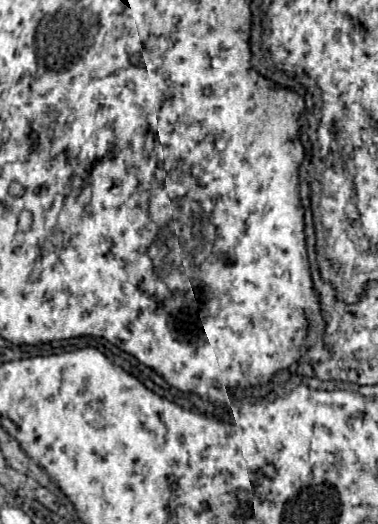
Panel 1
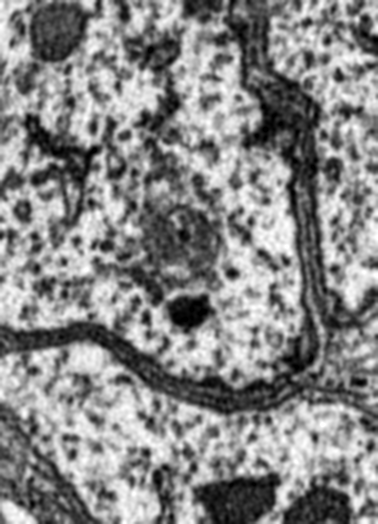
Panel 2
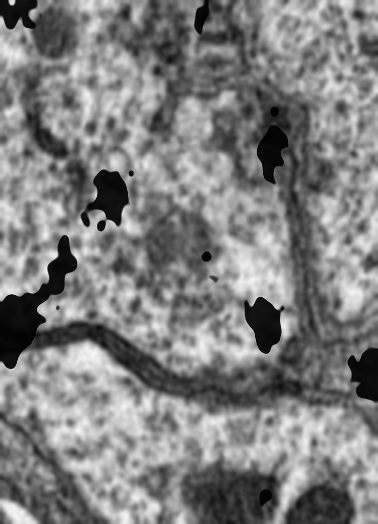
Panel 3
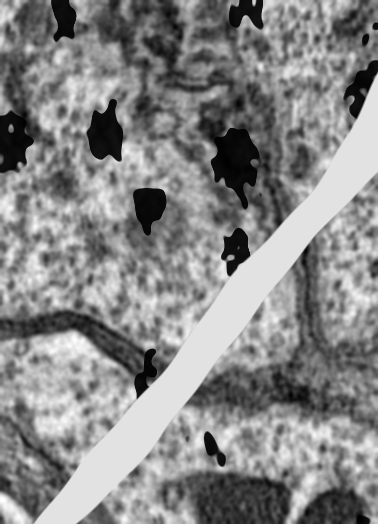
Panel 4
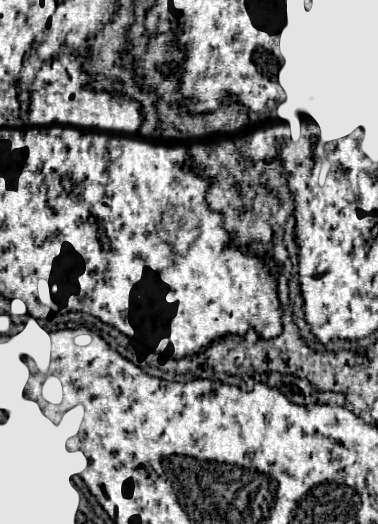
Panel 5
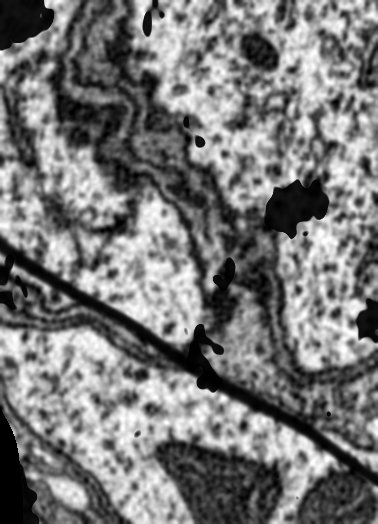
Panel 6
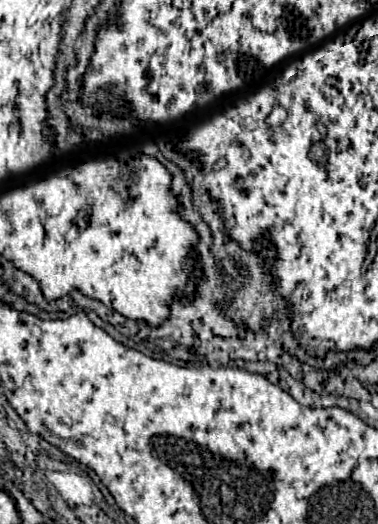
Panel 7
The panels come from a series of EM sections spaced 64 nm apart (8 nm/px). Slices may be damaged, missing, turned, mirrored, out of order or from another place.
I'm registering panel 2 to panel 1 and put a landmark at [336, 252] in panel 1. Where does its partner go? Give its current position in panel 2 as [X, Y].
[339, 262]

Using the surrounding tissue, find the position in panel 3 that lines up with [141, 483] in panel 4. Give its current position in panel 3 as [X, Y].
[122, 469]

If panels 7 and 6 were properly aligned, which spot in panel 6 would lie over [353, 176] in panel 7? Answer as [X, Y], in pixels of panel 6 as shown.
[344, 203]

